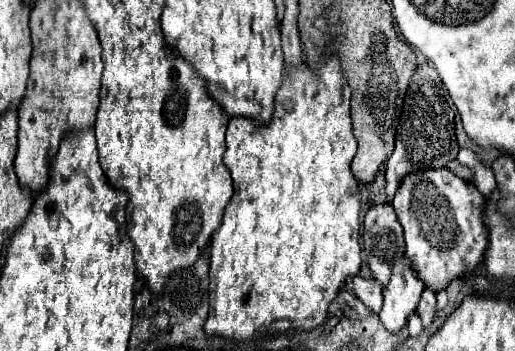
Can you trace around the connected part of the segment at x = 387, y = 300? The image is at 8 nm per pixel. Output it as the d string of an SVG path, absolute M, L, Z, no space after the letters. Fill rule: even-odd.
M407 258L393 266L393 276L389 286L383 290L383 310L379 318L389 332L399 332L409 316L417 310L423 292L423 282L413 272Z

